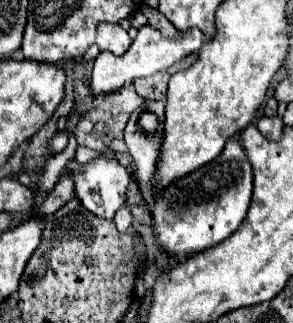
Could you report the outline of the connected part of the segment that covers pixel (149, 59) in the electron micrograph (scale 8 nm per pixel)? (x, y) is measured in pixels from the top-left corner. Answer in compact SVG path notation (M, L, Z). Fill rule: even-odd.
M144 25L138 31L138 37L132 41L130 49L116 57L108 51L102 51L96 61L94 61L94 71L92 71L92 91L94 95L102 95L102 93L112 93L128 83L132 83L138 77L150 77L158 71L164 71L168 67L172 67L176 61L184 59L190 53L196 53L200 47L204 45L204 35L200 33L200 29L190 29L190 35L178 35L178 37L164 37L160 35L158 29L154 29L152 25Z

